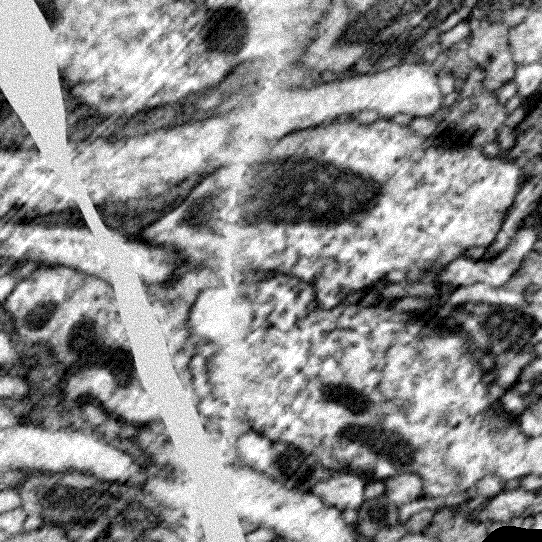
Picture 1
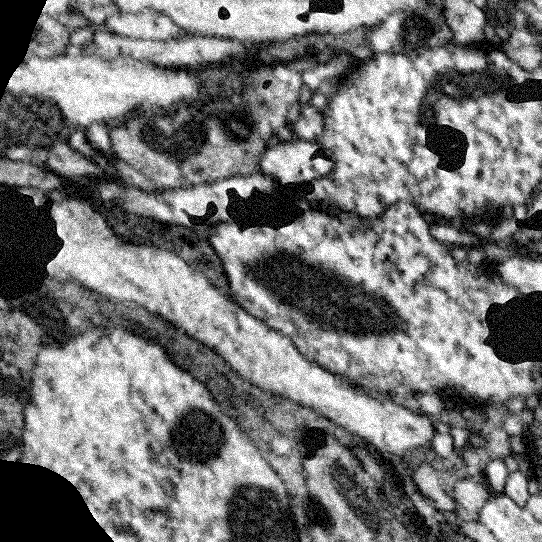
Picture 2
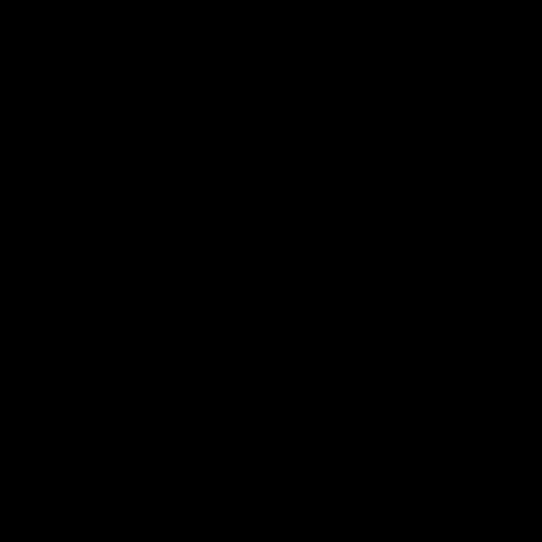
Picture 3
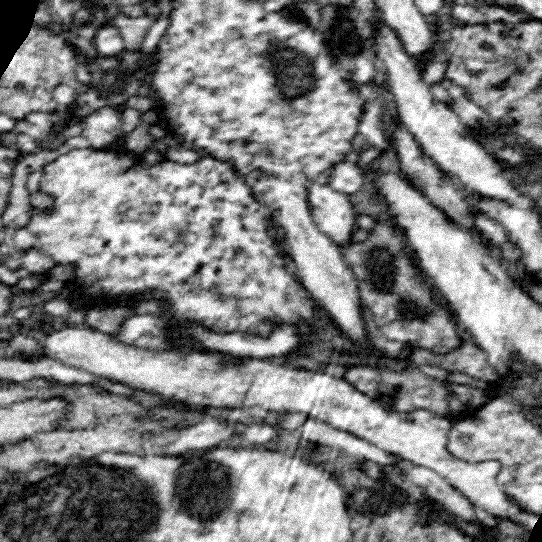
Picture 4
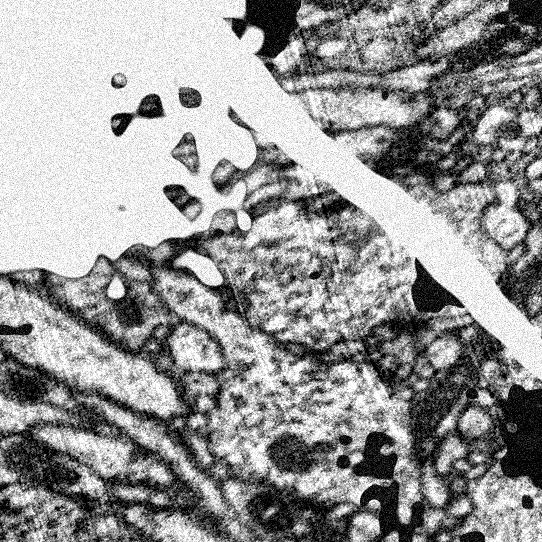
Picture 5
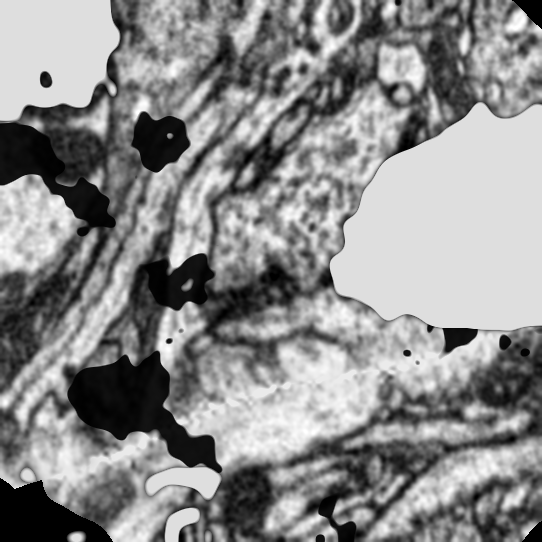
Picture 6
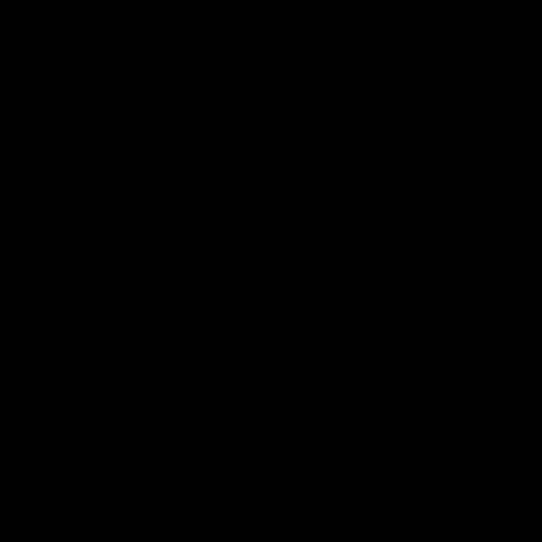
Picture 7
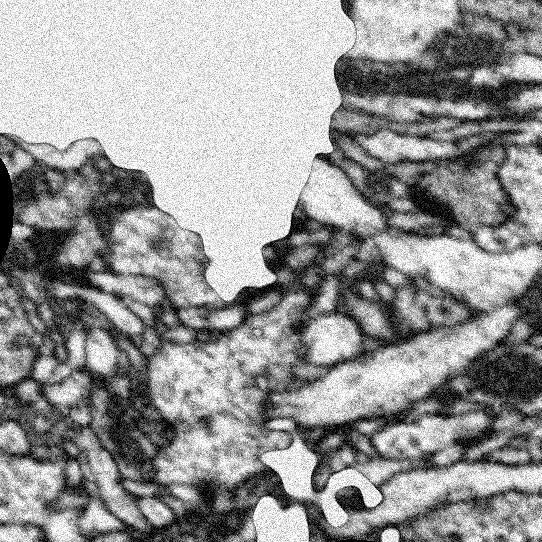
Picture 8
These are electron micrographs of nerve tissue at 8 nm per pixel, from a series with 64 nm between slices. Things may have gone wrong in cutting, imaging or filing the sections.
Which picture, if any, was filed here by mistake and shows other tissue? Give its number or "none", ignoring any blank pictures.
none

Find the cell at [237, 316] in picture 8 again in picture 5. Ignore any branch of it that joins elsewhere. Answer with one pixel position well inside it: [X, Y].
[347, 349]

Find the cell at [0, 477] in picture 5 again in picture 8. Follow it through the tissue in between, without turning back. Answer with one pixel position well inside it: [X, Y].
[520, 457]

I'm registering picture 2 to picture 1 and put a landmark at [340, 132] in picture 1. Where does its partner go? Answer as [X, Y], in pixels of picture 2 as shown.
[354, 369]

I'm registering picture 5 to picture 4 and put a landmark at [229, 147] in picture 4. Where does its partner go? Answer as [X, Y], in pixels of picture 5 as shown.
[312, 370]

